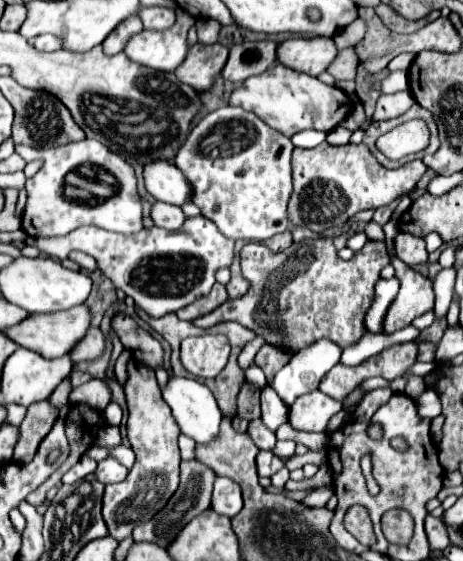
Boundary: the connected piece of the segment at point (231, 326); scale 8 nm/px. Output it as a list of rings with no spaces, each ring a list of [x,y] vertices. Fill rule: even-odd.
[[[220,323],[220,333],[224,333],[228,339],[230,339],[230,345],[232,349],[236,349],[236,359],[242,351],[242,347],[252,341],[252,337],[256,337],[254,331],[238,325],[238,323]]]

